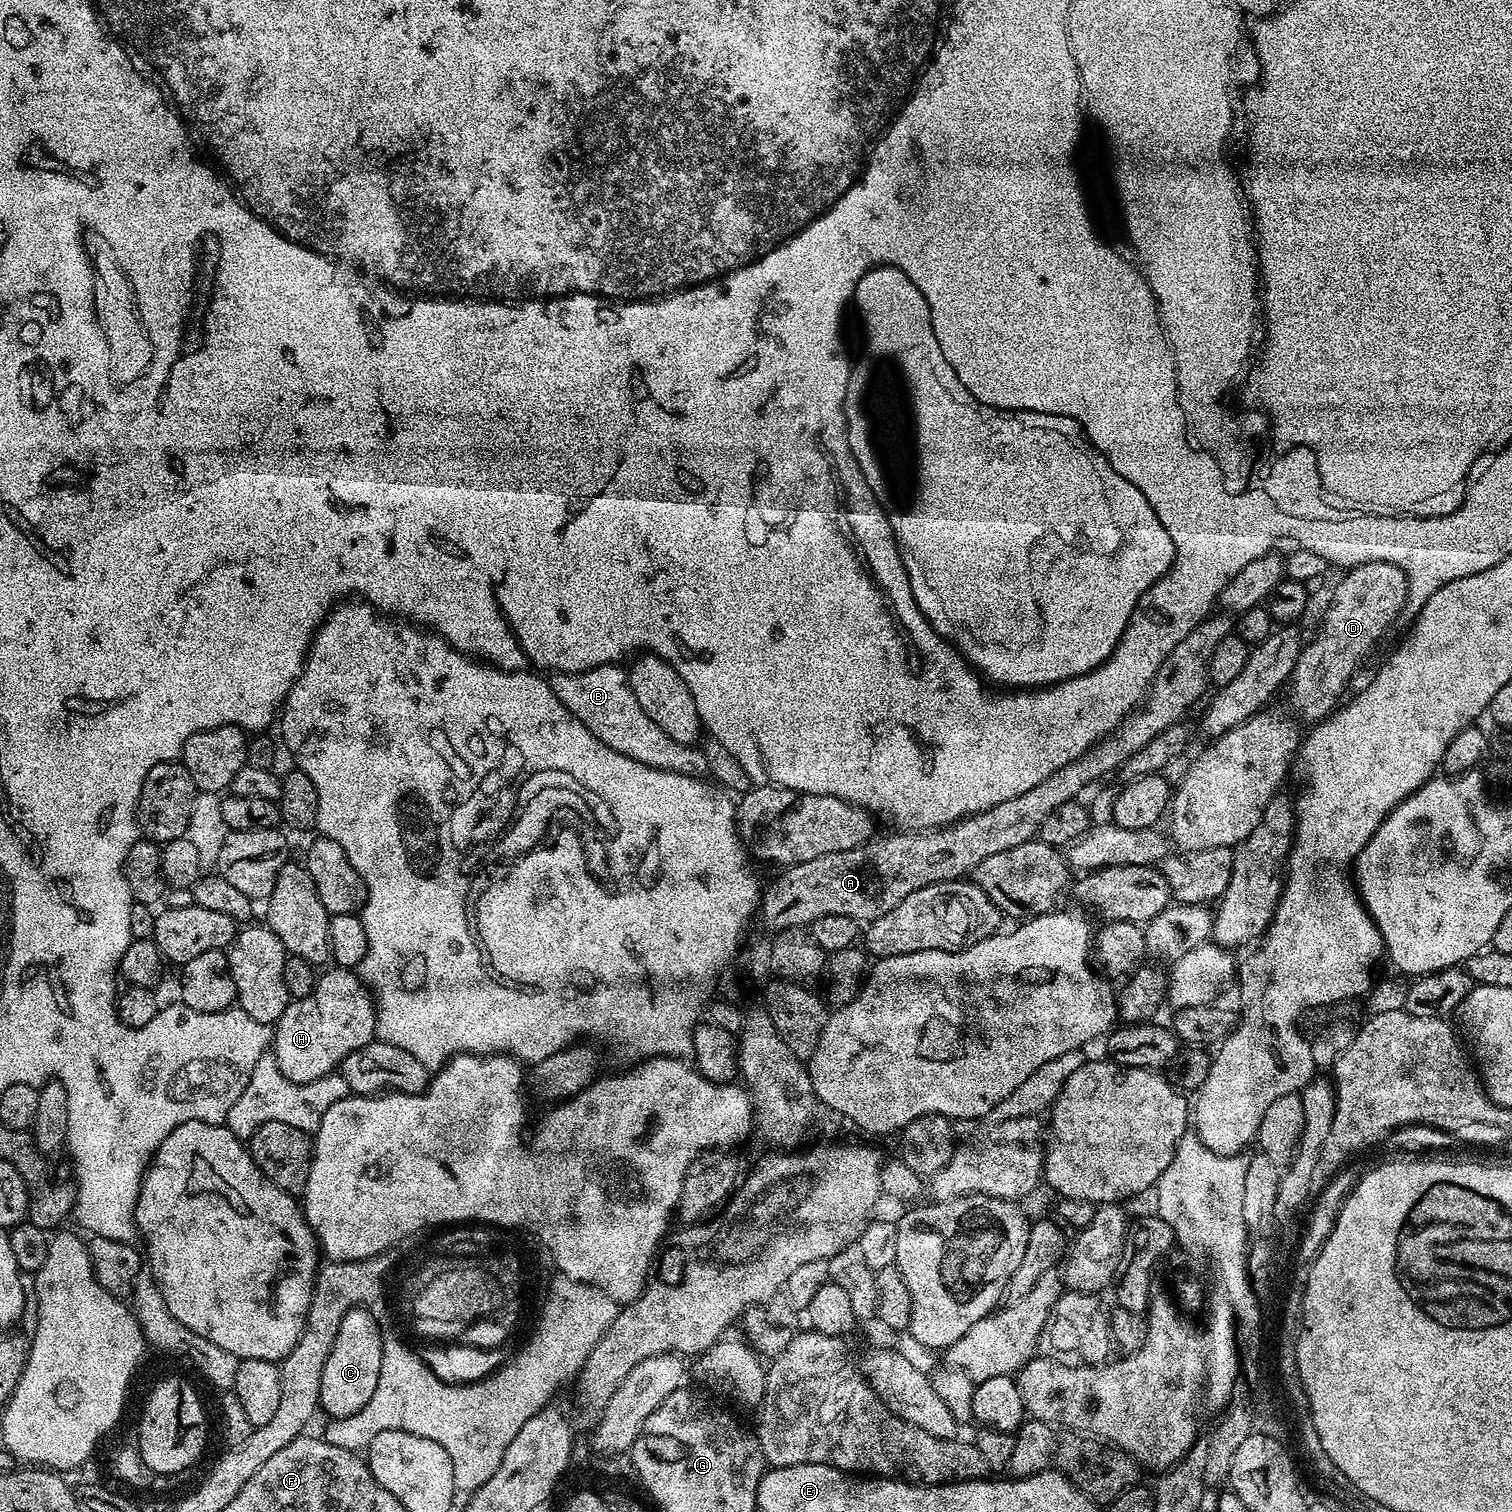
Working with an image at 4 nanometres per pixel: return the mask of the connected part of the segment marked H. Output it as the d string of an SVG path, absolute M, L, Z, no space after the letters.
M332 966L329 972L321 971L317 975L314 990L310 990L306 998L289 1002L282 1018L276 1020L270 1054L278 1062L278 1070L282 1070L282 1074L286 1074L290 1082L298 1082L303 1086L306 1082L314 1082L337 1071L348 1054L353 1054L354 1050L372 1042L375 1034L376 1005L368 987L353 969Z

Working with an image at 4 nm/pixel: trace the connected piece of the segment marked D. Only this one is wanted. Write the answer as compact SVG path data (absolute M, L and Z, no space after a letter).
M1366 562L1357 568L1350 568L1344 572L1342 582L1334 593L1332 604L1322 612L1324 621L1320 624L1320 633L1313 640L1309 639L1300 651L1298 662L1292 671L1292 677L1286 685L1288 704L1291 715L1297 721L1305 720L1308 726L1315 725L1326 716L1332 715L1341 703L1344 691L1356 672L1356 667L1372 652L1372 647L1384 636L1384 631L1395 625L1396 619L1404 611L1404 603L1408 597L1408 579L1397 564L1390 562Z

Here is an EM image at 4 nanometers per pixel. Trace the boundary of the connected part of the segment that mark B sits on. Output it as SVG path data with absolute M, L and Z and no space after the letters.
M615 663L599 664L585 672L553 672L547 677L550 690L598 742L606 742L610 750L618 750L618 754L626 754L626 758L634 758L634 762L642 762L646 766L654 766L658 770L670 770L674 774L686 774L701 778L709 775L706 758L699 747L674 742L666 730L659 728L642 706L638 706L638 698L634 698L634 690L628 685L628 673L622 667L615 668Z

